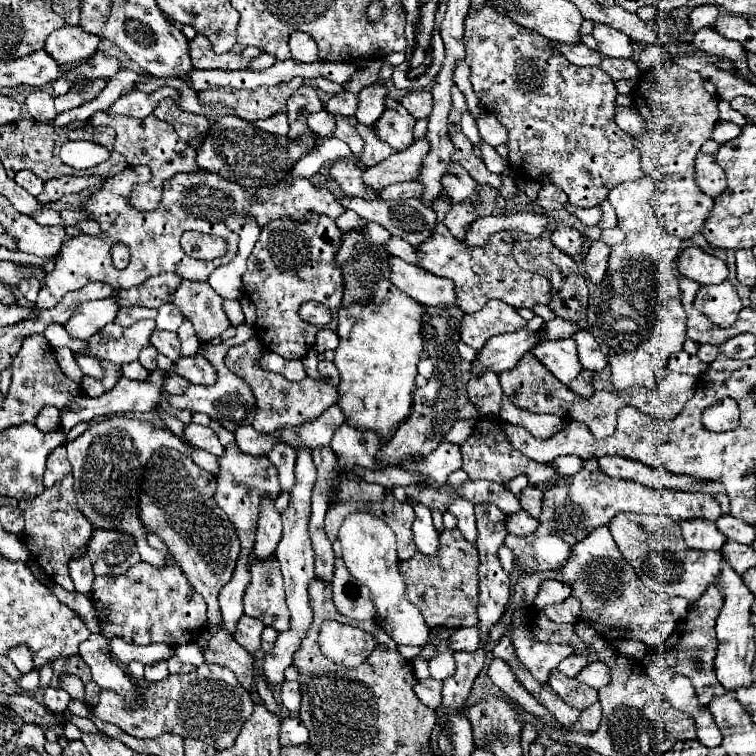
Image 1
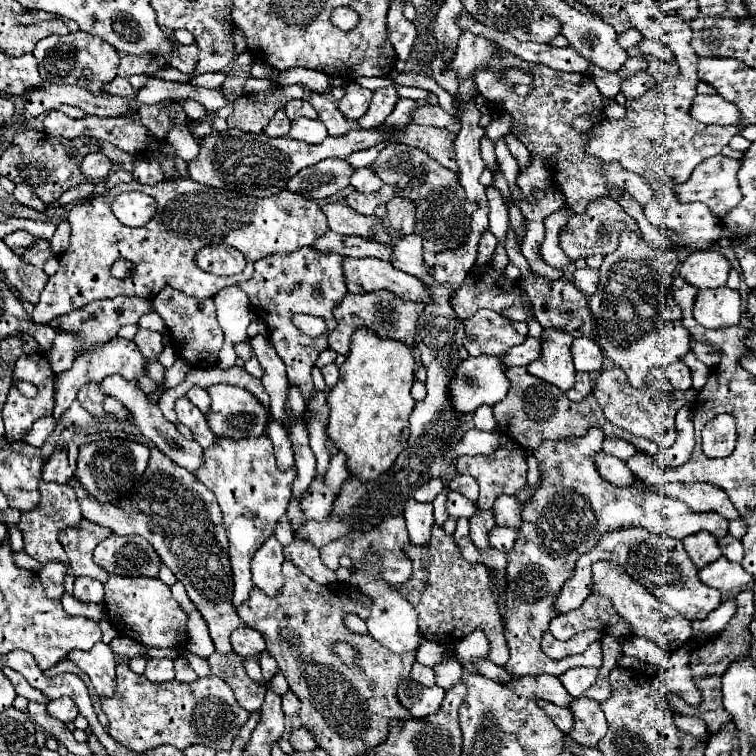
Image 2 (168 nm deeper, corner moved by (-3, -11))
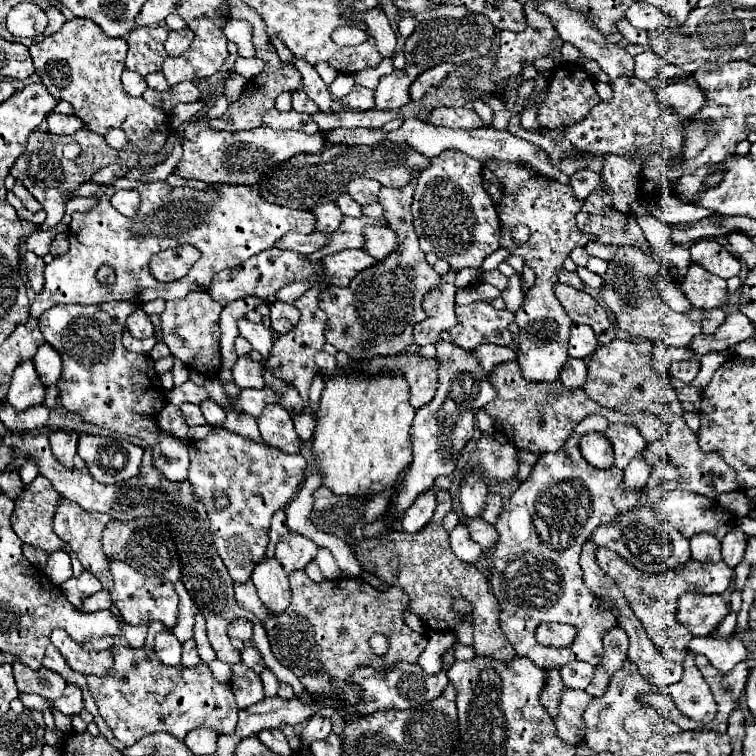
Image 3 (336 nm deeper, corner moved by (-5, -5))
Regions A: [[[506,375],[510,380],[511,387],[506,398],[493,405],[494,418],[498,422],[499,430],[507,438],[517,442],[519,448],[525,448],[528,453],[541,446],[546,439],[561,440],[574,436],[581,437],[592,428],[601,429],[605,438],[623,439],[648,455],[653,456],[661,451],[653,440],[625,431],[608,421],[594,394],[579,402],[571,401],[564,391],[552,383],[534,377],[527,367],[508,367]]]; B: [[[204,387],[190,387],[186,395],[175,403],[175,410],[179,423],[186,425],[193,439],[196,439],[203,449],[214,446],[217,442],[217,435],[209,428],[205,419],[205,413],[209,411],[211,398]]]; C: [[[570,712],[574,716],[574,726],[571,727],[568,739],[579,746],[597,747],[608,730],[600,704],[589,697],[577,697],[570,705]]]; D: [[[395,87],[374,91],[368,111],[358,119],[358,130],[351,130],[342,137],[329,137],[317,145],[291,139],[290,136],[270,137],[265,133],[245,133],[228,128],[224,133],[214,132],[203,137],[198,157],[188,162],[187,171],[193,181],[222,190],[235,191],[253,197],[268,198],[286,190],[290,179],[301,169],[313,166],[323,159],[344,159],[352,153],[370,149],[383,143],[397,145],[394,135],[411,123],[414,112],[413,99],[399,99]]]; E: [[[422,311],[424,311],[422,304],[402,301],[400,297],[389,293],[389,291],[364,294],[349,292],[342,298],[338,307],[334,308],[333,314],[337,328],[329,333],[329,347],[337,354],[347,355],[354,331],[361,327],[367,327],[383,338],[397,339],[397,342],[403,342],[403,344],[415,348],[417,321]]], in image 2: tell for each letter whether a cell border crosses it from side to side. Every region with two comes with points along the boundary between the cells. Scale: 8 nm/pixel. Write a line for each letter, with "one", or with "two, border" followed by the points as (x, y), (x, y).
A: one
B: two, border (185, 396), (195, 405), (204, 414)
C: one
D: two, border (399, 99), (393, 106), (391, 113), (379, 124), (372, 128), (360, 129)
E: one

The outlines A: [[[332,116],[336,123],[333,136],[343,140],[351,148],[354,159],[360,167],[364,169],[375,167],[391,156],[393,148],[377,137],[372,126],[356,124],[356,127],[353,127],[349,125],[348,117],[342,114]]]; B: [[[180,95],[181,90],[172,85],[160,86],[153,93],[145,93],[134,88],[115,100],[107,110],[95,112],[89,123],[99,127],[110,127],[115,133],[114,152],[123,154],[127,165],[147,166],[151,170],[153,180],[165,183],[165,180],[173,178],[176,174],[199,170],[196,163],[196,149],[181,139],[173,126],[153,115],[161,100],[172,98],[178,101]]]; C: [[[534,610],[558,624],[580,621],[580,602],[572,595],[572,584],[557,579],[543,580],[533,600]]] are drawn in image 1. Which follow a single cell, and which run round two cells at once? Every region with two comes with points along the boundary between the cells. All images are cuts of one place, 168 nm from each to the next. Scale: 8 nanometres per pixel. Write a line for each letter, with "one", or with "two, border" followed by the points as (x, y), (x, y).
A: two, border (356, 127), (355, 129), (363, 144), (358, 153), (354, 155)
B: two, border (104, 112), (111, 115), (126, 115), (129, 118), (137, 119), (142, 119), (152, 113)
C: two, border (571, 595), (561, 603), (546, 606), (542, 611)

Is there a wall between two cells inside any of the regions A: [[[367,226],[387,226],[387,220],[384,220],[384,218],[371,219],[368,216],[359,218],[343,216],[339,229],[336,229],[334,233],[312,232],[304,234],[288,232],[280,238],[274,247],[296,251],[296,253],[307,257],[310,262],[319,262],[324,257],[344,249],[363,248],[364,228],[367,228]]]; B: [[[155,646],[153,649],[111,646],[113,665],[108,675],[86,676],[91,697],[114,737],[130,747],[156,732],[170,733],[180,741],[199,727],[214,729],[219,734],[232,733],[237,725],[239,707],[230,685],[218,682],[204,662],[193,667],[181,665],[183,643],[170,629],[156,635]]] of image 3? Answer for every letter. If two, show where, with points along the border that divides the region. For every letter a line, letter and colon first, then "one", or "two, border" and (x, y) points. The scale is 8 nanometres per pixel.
A: two, border (328, 234), (327, 241), (317, 251), (310, 252), (306, 256)
B: two, border (153, 648), (154, 653), (162, 663), (168, 665), (180, 664)

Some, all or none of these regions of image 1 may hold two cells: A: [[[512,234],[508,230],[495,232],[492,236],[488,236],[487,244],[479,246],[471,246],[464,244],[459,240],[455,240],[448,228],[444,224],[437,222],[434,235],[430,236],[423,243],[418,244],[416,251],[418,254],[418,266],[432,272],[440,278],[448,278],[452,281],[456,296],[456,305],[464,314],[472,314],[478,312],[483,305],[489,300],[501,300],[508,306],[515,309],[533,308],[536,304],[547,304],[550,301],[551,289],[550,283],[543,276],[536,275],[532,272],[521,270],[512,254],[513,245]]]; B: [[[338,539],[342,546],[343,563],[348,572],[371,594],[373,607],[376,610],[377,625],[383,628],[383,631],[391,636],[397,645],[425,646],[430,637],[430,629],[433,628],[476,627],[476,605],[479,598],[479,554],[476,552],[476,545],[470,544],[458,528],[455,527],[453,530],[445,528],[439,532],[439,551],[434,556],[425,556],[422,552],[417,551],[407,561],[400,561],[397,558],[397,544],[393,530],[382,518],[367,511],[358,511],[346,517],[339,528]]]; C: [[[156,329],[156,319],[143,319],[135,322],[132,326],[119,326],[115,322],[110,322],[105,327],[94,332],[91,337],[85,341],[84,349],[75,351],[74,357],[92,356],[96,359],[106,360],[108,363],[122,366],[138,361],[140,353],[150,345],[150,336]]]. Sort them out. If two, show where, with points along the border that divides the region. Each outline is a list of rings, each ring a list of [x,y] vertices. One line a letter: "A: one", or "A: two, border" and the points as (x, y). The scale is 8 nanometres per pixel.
A: one
B: two, border (400, 561), (398, 572), (404, 582), (405, 595), (418, 607), (422, 618), (430, 628)
C: one

